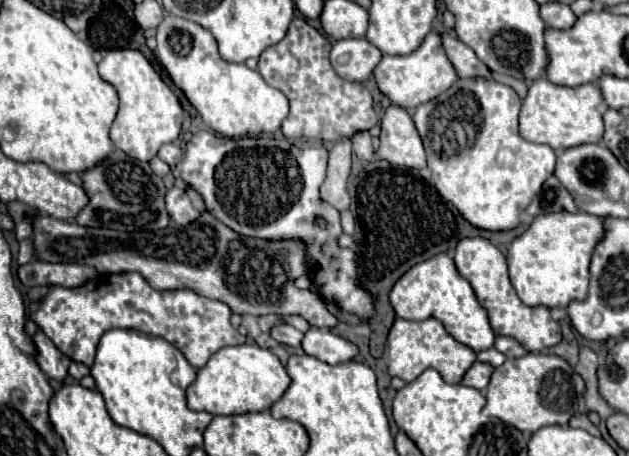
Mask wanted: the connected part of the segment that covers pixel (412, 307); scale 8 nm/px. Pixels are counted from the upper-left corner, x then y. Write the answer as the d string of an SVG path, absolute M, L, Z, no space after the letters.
M439 253L423 263L417 263L403 275L391 289L391 305L401 319L423 321L429 317L439 319L445 329L463 345L471 347L475 353L493 347L495 333L489 325L487 311L477 301L473 287L457 271L455 261L447 253Z

